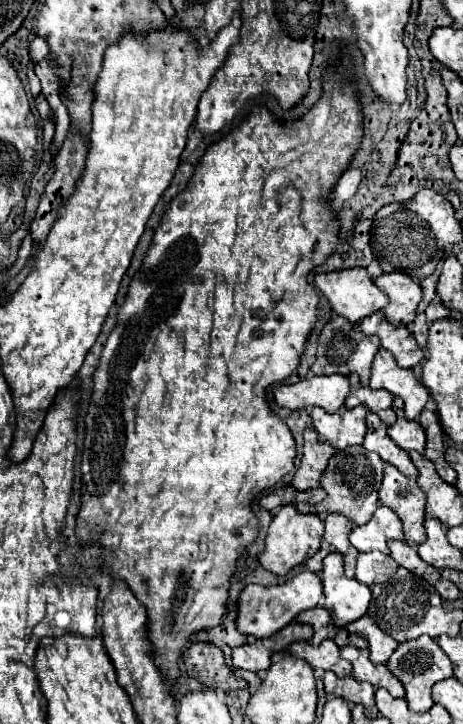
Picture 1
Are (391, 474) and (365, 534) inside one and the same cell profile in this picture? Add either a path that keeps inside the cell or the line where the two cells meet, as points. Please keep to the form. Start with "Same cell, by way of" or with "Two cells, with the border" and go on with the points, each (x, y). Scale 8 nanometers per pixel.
Two cells, with the border (379, 504), (385, 505), (386, 507), (393, 509), (394, 513), (398, 515), (400, 521), (402, 521), (403, 523), (405, 541)

